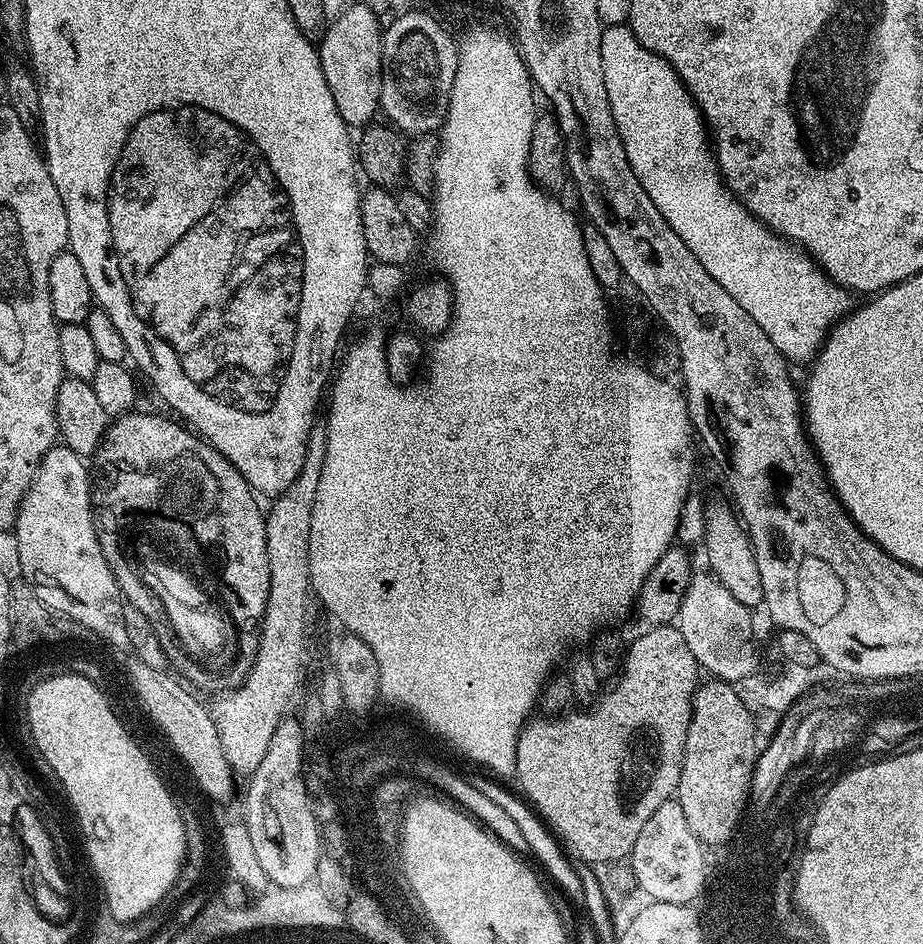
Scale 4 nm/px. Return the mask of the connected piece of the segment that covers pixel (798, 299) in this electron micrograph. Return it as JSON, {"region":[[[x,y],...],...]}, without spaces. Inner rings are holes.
{"region":[[[627,23],[609,24],[604,28],[602,34],[602,74],[606,78],[606,94],[610,98],[610,110],[614,114],[614,122],[622,140],[622,146],[626,150],[626,158],[632,164],[633,170],[636,171],[636,177],[642,190],[646,190],[646,194],[650,194],[650,202],[654,202],[654,206],[658,206],[658,214],[662,214],[662,218],[666,218],[666,222],[670,222],[674,234],[678,234],[678,238],[682,238],[682,242],[686,242],[686,246],[690,246],[694,258],[698,258],[698,262],[702,262],[706,266],[706,274],[710,274],[710,278],[714,278],[714,282],[718,282],[718,286],[722,286],[726,290],[726,294],[730,294],[730,298],[734,298],[734,302],[738,302],[738,306],[742,306],[742,310],[746,310],[746,314],[750,314],[750,318],[754,318],[754,322],[758,322],[758,326],[762,326],[762,330],[770,338],[770,342],[774,342],[774,346],[778,346],[778,350],[784,355],[785,360],[789,362],[795,362],[795,360],[811,361],[828,337],[832,325],[849,315],[850,309],[853,307],[853,297],[848,289],[833,282],[803,248],[781,236],[779,232],[773,232],[758,217],[748,212],[746,206],[732,195],[732,191],[728,189],[723,176],[720,174],[720,167],[716,164],[714,148],[710,143],[710,133],[705,125],[704,115],[701,114],[698,105],[692,101],[688,87],[681,82],[680,75],[662,57],[646,50],[646,46],[642,46],[642,42],[638,42],[638,38]]]}

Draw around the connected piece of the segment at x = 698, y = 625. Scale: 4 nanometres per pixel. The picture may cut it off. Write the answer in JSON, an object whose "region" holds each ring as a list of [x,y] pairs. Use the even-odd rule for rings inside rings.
{"region":[[[710,572],[693,573],[683,595],[682,606],[676,619],[676,627],[694,655],[697,665],[715,679],[731,684],[754,675],[760,666],[760,654],[756,650],[753,613],[740,604]]]}

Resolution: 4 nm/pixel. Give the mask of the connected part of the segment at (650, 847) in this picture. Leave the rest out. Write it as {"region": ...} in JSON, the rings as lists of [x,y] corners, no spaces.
{"region":[[[673,798],[662,802],[662,806],[650,814],[648,821],[640,825],[638,842],[634,842],[630,865],[637,886],[644,891],[649,901],[658,903],[686,902],[690,896],[701,895],[704,890],[700,873],[692,867],[698,862],[701,850],[700,840],[690,830],[679,800]]]}

